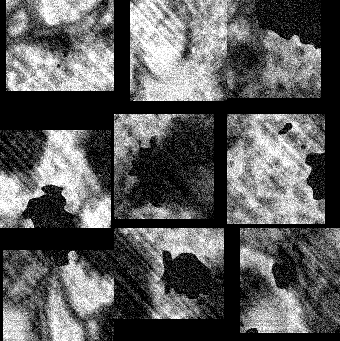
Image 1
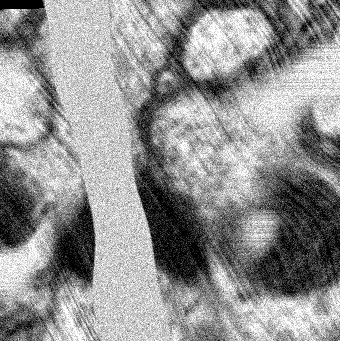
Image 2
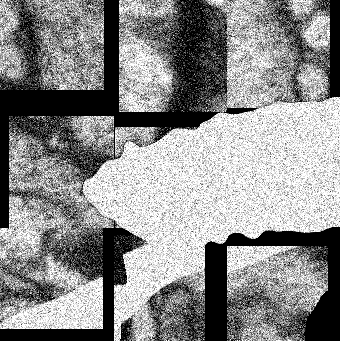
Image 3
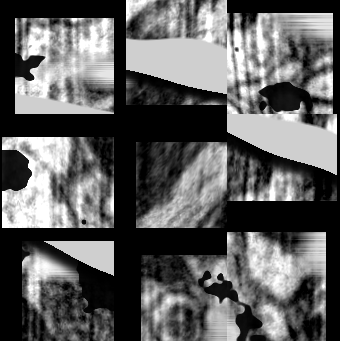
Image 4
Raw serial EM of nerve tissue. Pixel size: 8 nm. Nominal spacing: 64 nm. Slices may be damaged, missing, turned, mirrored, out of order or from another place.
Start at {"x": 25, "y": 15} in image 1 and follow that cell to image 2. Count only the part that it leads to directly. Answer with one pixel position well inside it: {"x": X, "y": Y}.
{"x": 167, "y": 83}

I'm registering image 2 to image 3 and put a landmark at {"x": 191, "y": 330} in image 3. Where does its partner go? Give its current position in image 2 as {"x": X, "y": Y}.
{"x": 18, "y": 327}

